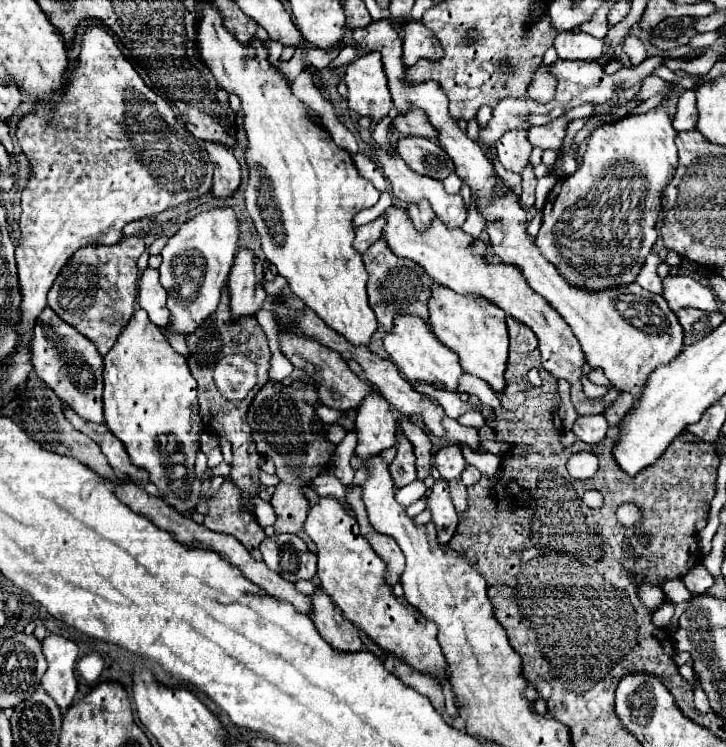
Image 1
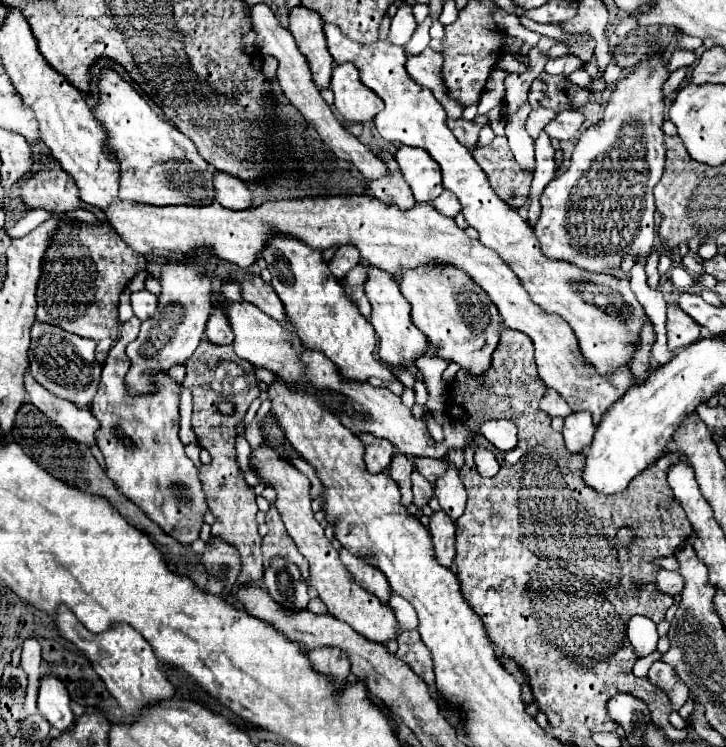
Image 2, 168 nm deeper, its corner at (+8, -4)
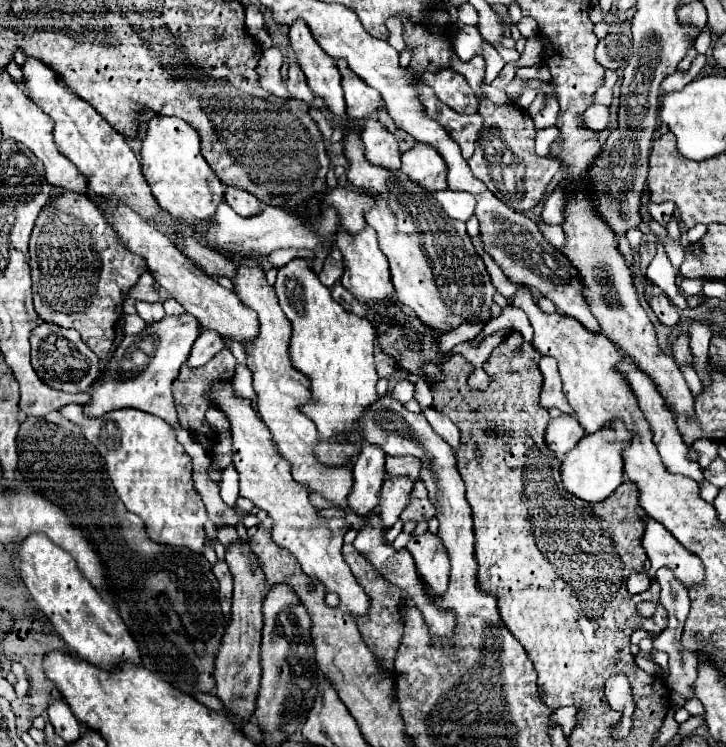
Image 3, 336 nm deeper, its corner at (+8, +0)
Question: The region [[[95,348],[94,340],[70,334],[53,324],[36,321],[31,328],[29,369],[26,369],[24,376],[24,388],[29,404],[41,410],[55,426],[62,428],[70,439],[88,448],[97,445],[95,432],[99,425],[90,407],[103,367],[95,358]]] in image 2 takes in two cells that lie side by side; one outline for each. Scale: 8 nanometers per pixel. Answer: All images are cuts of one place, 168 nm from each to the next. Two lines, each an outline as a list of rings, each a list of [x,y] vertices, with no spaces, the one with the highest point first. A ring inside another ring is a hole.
[[[35,322],[31,328],[28,349],[29,371],[42,387],[55,396],[71,400],[78,407],[90,405],[100,383],[103,365],[95,358],[94,340],[70,334],[54,326]]]
[[[29,369],[25,372],[24,388],[29,404],[41,410],[55,426],[62,428],[70,439],[88,448],[97,445],[95,432],[98,431],[99,424],[90,405],[78,407],[71,400],[55,396],[31,376]]]

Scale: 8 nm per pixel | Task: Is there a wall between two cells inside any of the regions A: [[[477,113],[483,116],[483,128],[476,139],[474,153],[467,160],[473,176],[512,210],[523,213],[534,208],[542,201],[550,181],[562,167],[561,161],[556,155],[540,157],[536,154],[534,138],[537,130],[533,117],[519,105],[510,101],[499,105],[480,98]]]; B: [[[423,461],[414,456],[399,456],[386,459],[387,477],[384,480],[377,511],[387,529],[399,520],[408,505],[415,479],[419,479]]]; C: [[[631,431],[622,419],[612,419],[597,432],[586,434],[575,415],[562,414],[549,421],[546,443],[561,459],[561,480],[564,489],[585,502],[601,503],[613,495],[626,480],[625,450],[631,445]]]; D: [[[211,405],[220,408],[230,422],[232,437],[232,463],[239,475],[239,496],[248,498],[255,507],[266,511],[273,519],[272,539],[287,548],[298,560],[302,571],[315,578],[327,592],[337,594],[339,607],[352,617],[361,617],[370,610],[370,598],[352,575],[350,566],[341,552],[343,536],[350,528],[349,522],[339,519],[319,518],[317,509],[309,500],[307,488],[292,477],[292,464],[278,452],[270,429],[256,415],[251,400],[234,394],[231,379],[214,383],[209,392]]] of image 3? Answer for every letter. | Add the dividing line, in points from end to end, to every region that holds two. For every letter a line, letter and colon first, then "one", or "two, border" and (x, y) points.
A: one
B: two, border (387, 475), (406, 475), (413, 481)
C: two, border (585, 433), (574, 447), (562, 459)
D: one

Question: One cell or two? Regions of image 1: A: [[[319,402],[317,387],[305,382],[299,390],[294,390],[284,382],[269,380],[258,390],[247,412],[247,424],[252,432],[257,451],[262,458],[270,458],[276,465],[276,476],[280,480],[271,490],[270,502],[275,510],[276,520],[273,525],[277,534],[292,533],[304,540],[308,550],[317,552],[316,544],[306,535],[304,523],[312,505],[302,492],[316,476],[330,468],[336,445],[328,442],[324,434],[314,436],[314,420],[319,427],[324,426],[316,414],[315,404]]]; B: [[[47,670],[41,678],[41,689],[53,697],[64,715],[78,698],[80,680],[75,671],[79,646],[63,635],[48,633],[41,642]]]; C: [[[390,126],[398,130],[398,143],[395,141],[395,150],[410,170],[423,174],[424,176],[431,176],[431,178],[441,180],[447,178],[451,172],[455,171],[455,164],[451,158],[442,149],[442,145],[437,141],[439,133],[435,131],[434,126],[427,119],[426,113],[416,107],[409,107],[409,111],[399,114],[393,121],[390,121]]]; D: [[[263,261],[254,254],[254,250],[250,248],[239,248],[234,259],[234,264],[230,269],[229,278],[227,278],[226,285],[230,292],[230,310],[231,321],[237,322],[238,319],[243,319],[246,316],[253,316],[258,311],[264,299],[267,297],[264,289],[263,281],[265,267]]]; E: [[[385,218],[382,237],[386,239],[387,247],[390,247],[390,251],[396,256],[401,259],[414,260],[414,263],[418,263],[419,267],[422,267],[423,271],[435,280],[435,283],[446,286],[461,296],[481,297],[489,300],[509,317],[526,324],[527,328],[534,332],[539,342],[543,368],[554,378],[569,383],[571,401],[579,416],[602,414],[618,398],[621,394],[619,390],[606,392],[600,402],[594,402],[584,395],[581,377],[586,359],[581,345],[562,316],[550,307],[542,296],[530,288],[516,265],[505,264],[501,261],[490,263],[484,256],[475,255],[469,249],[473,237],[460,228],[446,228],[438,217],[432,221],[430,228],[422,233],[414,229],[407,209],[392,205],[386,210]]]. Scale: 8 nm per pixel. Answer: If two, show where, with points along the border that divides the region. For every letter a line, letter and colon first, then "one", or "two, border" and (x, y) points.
A: one
B: one
C: two, border (398, 136), (428, 137), (436, 141)
D: one
E: one

